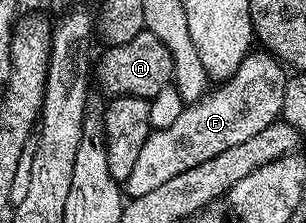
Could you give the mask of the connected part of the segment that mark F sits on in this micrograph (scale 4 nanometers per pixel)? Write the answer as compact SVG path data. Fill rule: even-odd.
M253 53L250 64L241 66L234 77L221 85L224 86L221 90L213 89L197 102L185 105L174 124L149 134L126 183L128 198L143 196L145 192L166 184L166 180L174 180L174 176L181 172L198 168L198 164L218 156L218 152L226 152L226 148L234 148L234 144L258 136L262 128L278 121L284 113L289 75L284 74L285 67L276 55L259 53Z

